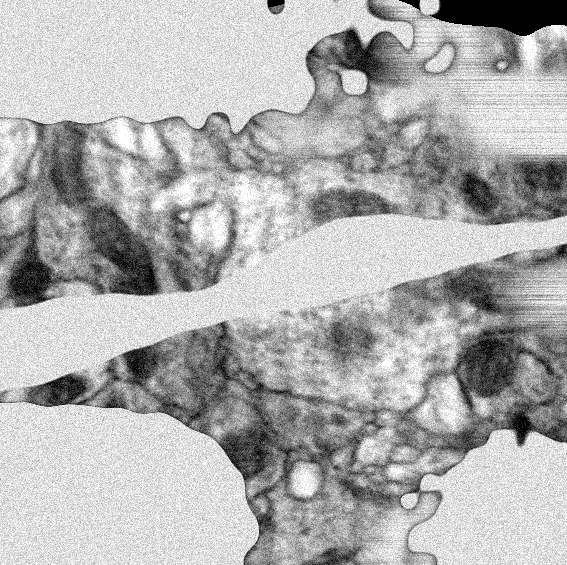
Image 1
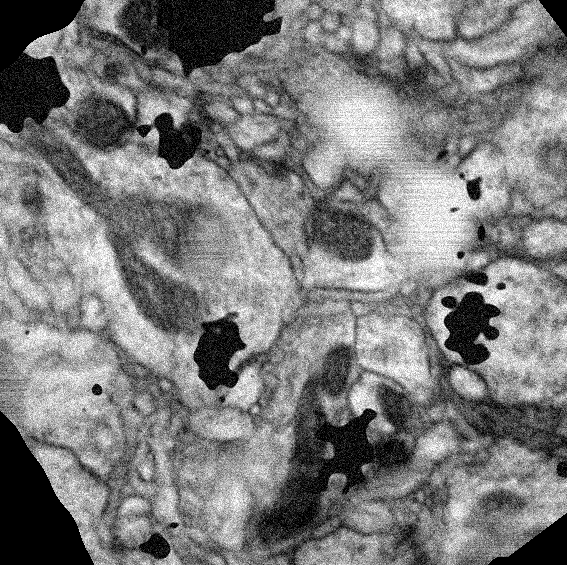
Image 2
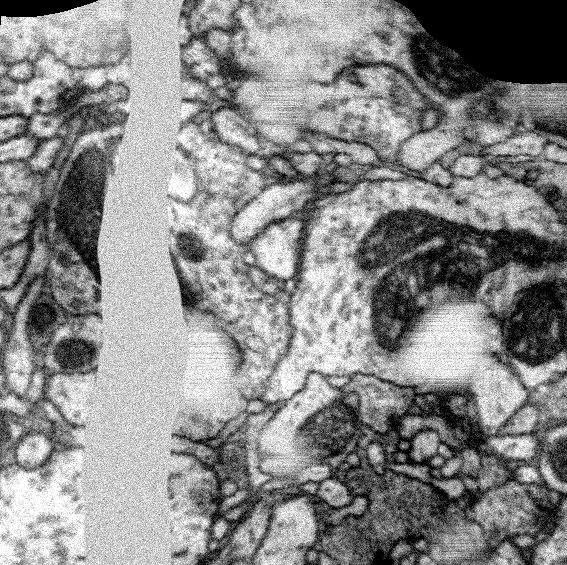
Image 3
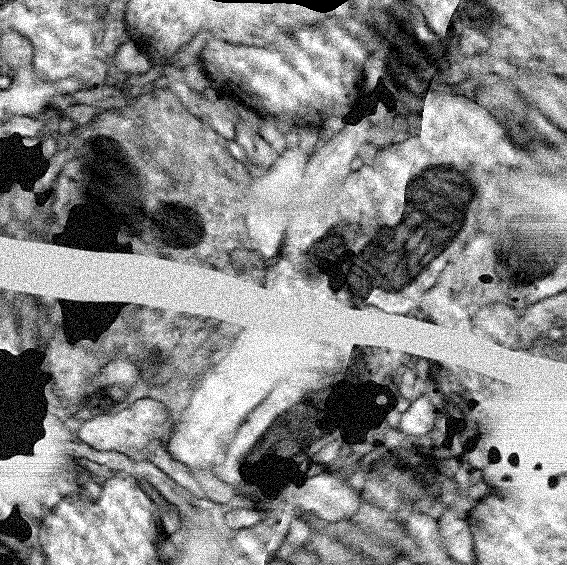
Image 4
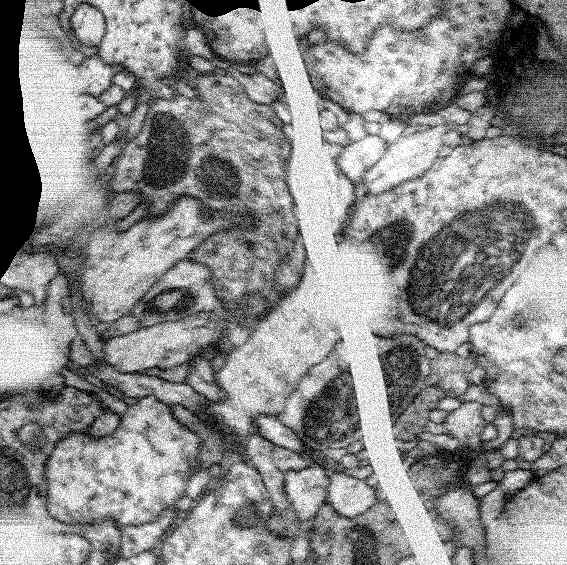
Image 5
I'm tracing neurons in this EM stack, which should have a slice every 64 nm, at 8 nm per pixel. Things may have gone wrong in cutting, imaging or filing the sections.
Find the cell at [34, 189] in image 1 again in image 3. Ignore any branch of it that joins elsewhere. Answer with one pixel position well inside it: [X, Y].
[9, 266]

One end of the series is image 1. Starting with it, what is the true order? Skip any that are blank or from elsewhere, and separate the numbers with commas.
1, 2, 3, 4, 5

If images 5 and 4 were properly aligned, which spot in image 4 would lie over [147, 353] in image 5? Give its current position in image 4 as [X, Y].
[112, 434]

